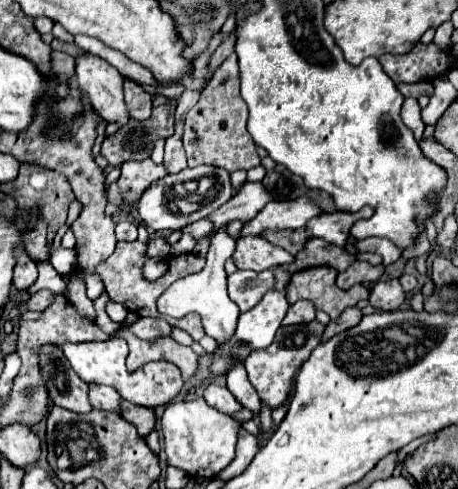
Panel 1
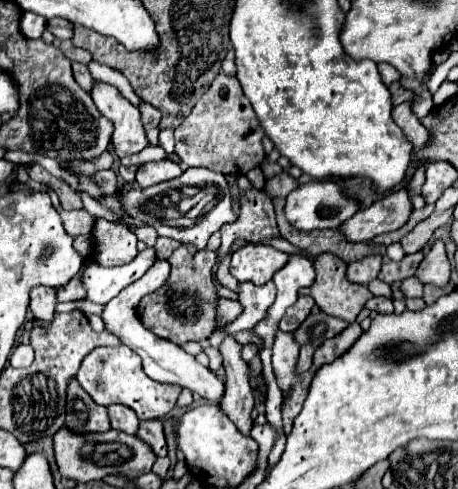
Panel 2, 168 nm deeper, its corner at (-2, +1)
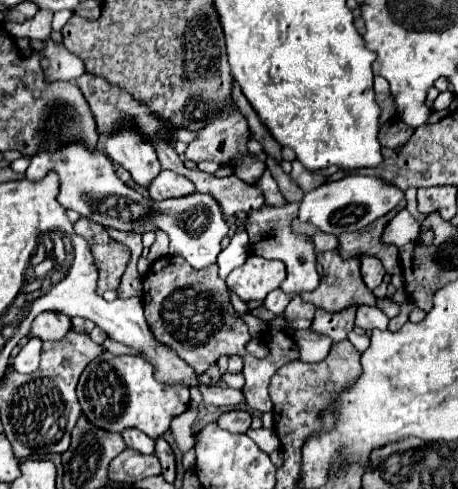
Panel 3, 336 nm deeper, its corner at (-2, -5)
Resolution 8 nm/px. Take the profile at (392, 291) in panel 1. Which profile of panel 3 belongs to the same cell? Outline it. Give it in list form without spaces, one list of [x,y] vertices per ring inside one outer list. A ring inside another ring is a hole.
[[[358,306],[356,326],[364,328],[364,330],[374,330],[374,328],[386,330],[388,328],[388,316],[374,306]]]

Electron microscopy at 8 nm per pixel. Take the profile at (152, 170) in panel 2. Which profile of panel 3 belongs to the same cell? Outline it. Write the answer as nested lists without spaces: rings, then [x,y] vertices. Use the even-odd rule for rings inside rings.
[[[162,170],[156,180],[148,186],[148,194],[152,200],[164,200],[164,198],[174,198],[174,196],[186,196],[194,192],[194,184],[186,178],[180,176],[172,170]]]

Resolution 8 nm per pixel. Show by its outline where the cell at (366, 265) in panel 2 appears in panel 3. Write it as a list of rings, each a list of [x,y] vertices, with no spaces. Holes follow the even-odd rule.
[[[362,256],[362,258],[360,258],[360,272],[362,272],[364,284],[366,284],[370,290],[374,290],[374,288],[382,282],[382,278],[384,278],[384,274],[386,274],[382,262],[380,262],[378,258],[374,258],[374,256]]]

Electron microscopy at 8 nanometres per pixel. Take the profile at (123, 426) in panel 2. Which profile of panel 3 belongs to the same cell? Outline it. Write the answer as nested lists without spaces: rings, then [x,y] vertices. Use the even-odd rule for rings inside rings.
[[[124,428],[122,438],[124,438],[128,448],[134,448],[142,454],[152,454],[154,452],[154,440],[150,436],[146,436],[144,432],[136,430],[136,428]]]

